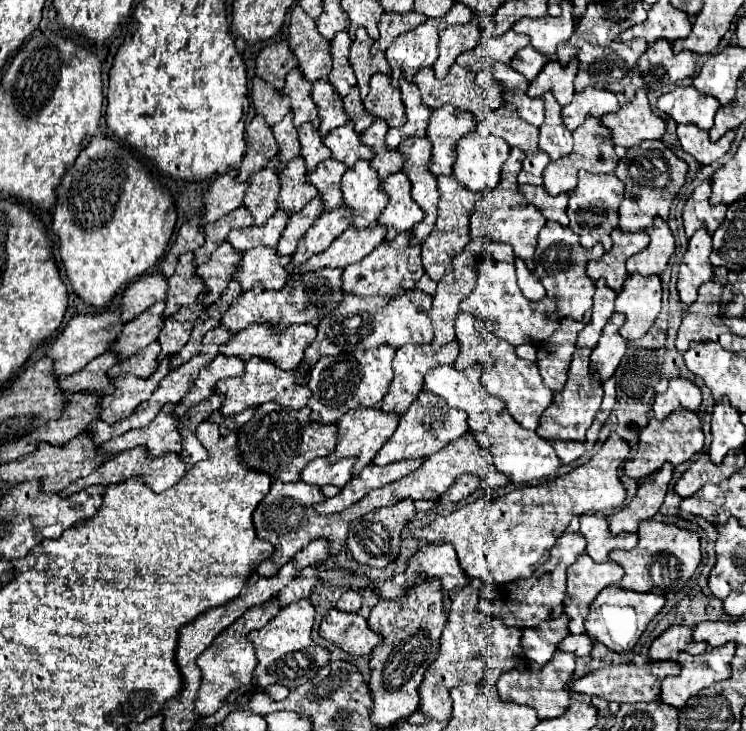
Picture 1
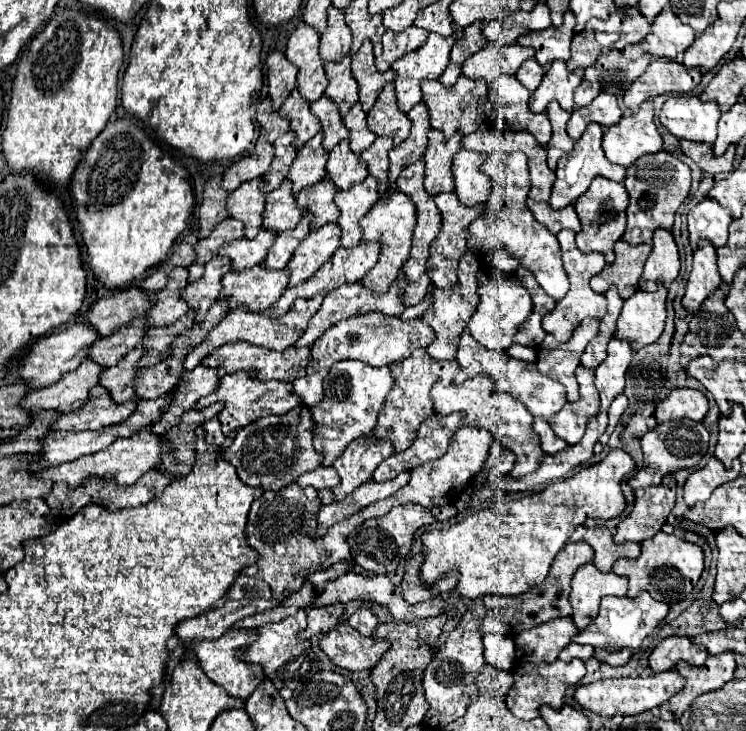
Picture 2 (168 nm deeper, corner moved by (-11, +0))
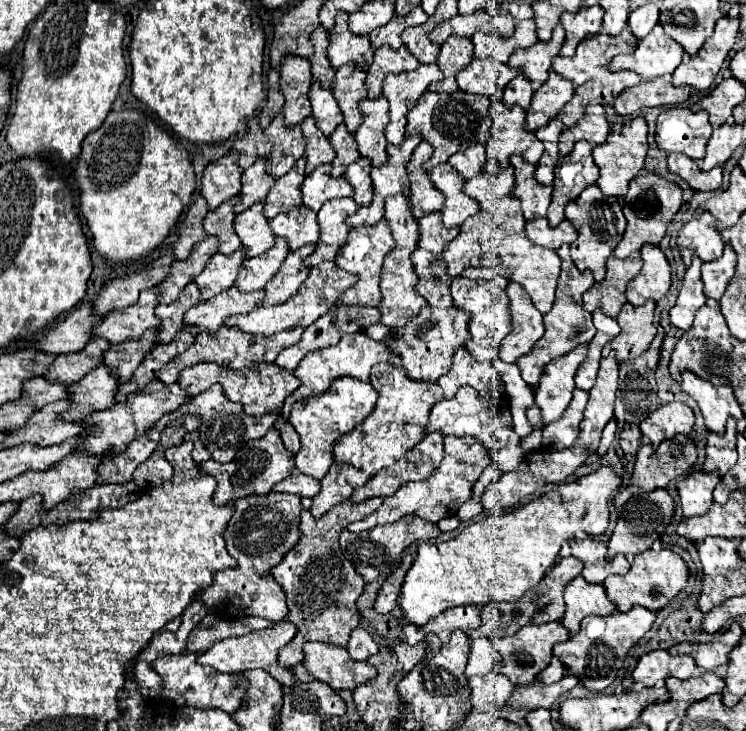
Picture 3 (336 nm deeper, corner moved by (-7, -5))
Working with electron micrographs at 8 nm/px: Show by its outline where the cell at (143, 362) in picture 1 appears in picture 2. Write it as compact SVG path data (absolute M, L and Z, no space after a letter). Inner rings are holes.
M139 346L131 350L131 354L127 354L117 366L111 366L101 374L99 384L111 392L111 398L117 404L123 404L135 398L135 374L139 370L137 364L141 360L141 354L143 354L143 348Z

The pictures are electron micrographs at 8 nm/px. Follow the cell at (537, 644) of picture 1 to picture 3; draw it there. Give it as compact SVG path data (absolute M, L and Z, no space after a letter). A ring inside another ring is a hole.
M559 621L545 623L545 625L527 625L519 629L513 637L503 637L495 641L495 647L497 647L497 669L495 671L509 677L509 681L515 685L531 683L537 677L537 673L549 665L553 657L553 647L567 639L569 639L569 631Z

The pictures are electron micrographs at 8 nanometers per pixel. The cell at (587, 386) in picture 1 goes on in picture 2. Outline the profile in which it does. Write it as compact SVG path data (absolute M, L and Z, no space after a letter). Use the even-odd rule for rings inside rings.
M583 366L575 370L577 382L581 386L581 398L577 402L565 404L563 410L549 420L551 430L571 446L583 438L587 422L599 414L599 392L593 382L593 372L595 370L587 370Z

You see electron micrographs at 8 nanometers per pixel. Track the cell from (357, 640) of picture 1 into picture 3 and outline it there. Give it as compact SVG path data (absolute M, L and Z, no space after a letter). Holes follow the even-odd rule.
M305 643L303 667L317 681L327 683L333 691L353 691L377 675L373 665L353 661L345 647L325 643Z

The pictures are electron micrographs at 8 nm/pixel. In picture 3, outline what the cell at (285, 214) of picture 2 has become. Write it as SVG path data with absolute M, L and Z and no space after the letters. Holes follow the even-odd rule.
M255 203L235 217L235 233L239 235L241 245L247 247L247 259L263 255L275 243L275 235L271 235L269 223L263 215L263 203Z

